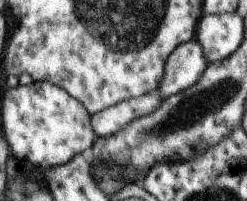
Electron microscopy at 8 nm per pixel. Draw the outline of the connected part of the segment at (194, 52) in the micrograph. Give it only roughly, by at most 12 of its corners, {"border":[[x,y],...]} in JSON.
{"border":[[195,39],[165,58],[155,89],[165,99],[199,79],[207,64]]}

